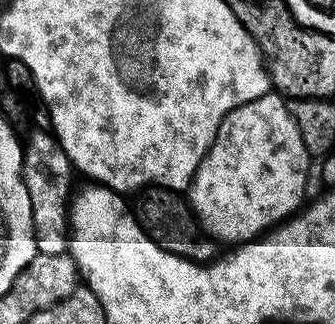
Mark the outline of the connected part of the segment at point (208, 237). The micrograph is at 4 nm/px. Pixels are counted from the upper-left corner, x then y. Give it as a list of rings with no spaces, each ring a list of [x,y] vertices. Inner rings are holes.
[[[204,159],[197,161],[193,170],[190,170],[189,178],[182,183],[181,190],[171,190],[165,186],[157,188],[159,186],[157,181],[155,181],[155,194],[151,194],[151,198],[147,198],[147,190],[141,196],[139,184],[129,186],[125,190],[126,199],[131,203],[137,222],[143,224],[140,228],[141,238],[149,242],[149,245],[154,246],[154,249],[161,251],[162,254],[168,254],[170,258],[177,258],[180,262],[188,262],[189,265],[197,266],[198,269],[208,269],[209,266],[225,262],[225,259],[240,253],[246,246],[253,246],[272,239],[274,234],[278,234],[278,231],[289,226],[290,222],[296,222],[296,217],[301,210],[294,207],[287,214],[282,214],[280,218],[275,218],[268,225],[261,226],[256,233],[250,234],[246,238],[223,238],[220,234],[208,231],[208,227],[203,223],[201,215],[197,212],[196,203],[192,202],[191,197],[192,187],[195,185],[197,174],[200,174],[200,167],[203,165]],[[147,204],[151,204],[151,218],[148,219]]]

